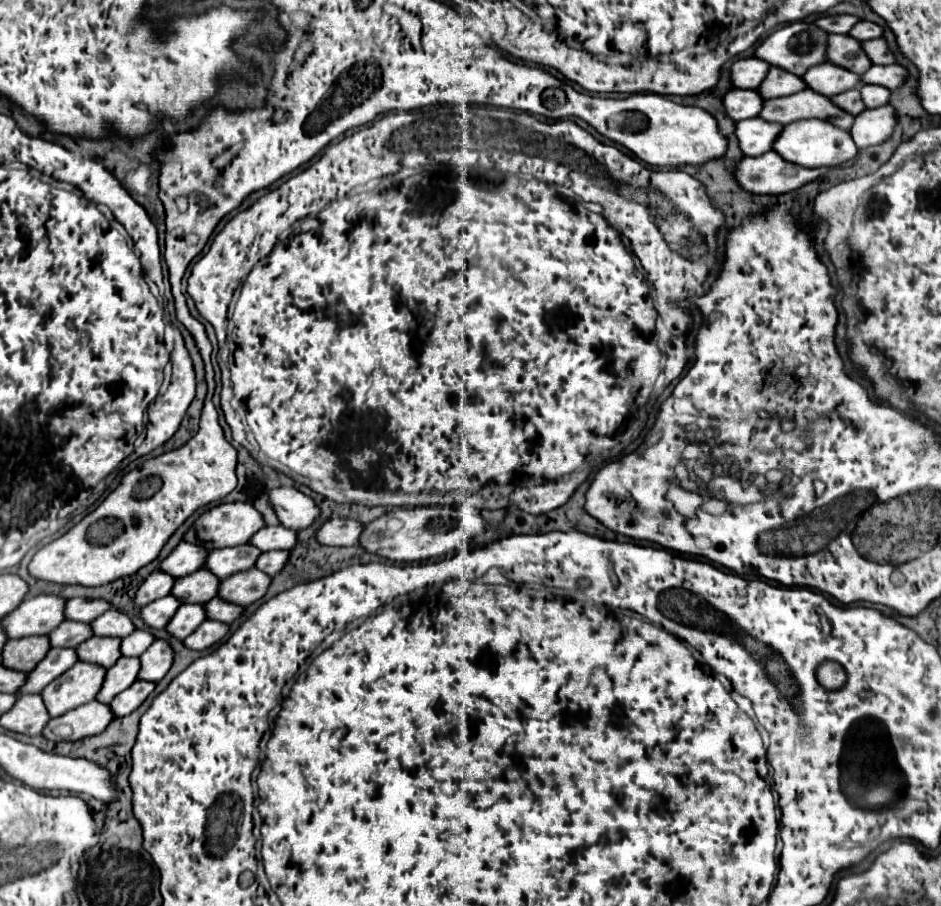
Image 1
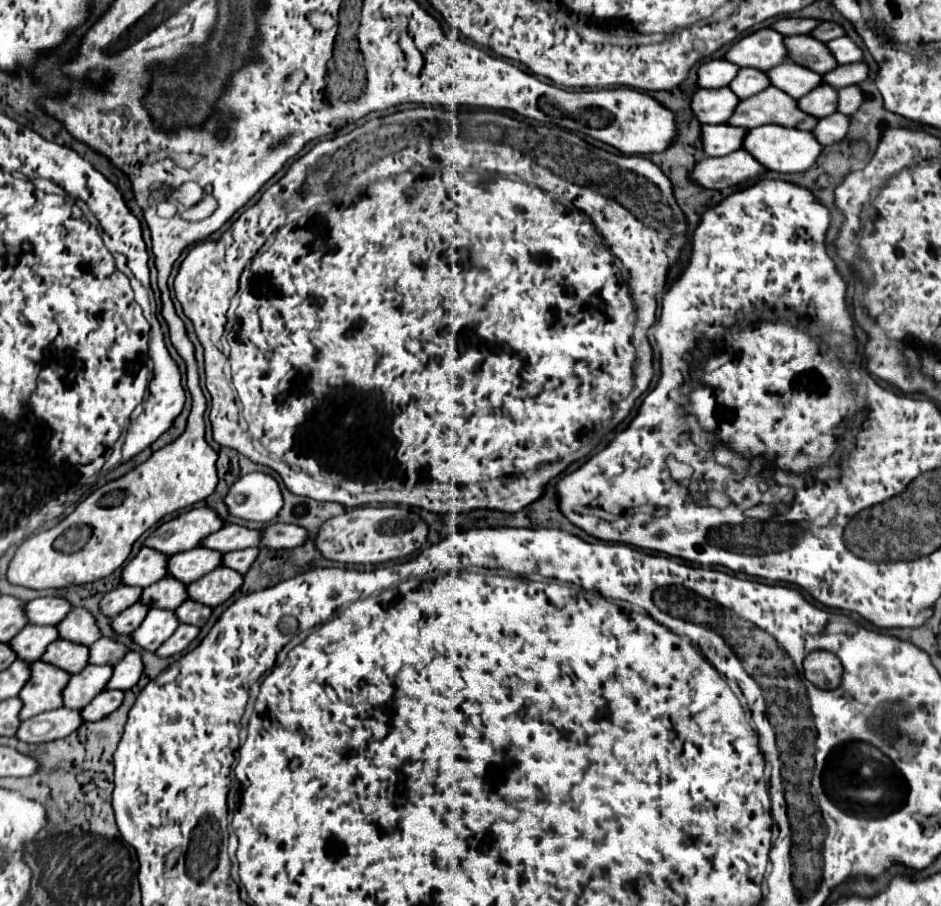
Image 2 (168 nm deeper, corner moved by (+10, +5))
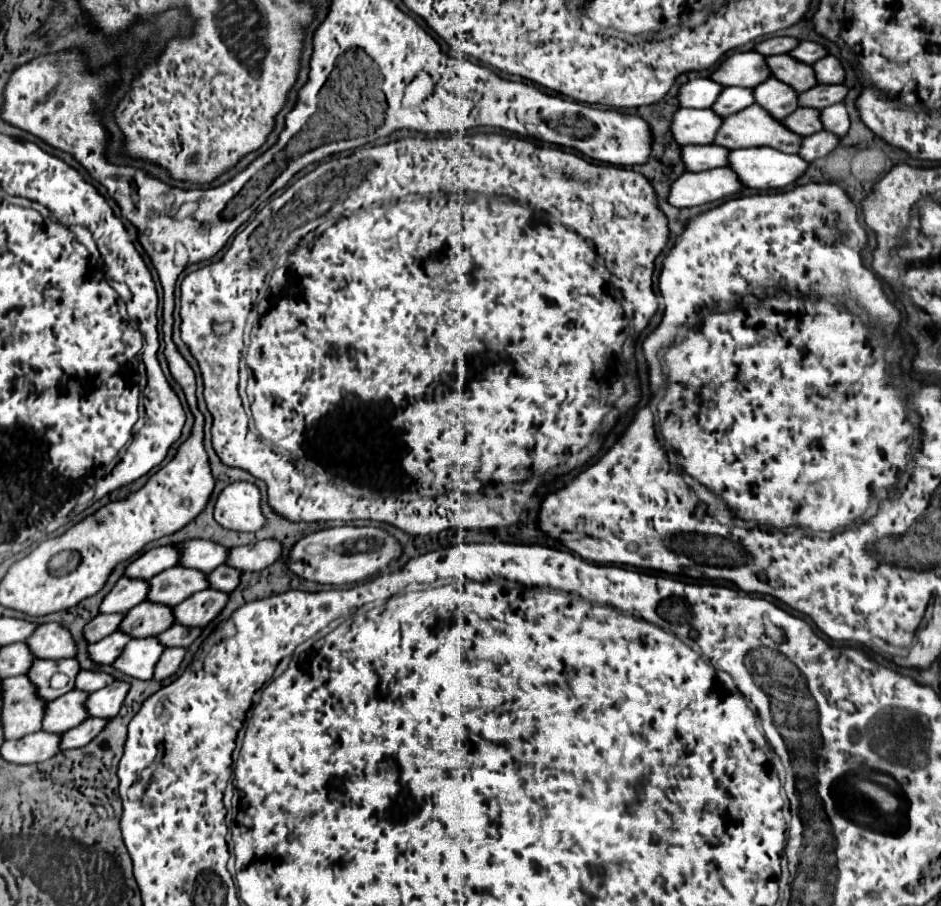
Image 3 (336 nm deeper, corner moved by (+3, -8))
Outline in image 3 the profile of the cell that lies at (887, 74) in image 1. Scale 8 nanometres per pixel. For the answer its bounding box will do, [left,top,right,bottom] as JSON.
[799,84,847,110]

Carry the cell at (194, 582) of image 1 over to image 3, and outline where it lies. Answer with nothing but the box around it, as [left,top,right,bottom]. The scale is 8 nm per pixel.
[119,602,175,638]

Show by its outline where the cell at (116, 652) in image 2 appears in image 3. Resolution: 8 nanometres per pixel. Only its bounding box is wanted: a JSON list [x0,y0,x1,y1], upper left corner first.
[75,670,113,692]

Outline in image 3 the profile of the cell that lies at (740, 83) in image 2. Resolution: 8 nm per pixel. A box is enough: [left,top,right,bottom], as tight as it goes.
[711,88,753,116]

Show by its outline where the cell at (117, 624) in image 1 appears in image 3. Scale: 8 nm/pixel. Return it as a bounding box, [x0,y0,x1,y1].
[25,624,77,658]

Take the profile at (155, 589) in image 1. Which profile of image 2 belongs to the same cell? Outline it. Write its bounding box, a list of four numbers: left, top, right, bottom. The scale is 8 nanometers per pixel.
[100,585,144,617]

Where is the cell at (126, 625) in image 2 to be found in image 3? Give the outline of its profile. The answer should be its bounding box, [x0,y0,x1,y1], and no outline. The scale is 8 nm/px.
[87,632,131,666]

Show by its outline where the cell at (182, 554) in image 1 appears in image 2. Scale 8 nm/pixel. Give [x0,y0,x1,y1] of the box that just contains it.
[122,547,168,587]

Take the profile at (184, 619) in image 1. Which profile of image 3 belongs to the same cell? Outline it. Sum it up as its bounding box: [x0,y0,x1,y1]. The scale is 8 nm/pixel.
[113,638,163,680]

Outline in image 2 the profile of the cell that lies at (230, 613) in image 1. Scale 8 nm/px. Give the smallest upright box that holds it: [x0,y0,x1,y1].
[174,601,212,627]

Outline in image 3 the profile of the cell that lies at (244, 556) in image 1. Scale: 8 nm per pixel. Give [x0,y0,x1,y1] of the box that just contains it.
[147,566,209,608]

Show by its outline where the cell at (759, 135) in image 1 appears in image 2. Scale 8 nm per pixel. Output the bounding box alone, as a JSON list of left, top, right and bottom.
[702,123,744,157]

